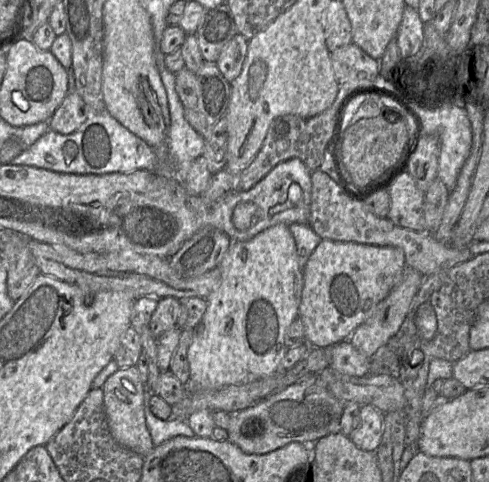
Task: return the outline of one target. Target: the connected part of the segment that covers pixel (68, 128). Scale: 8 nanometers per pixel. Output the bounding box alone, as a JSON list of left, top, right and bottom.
[48,90,89,134]

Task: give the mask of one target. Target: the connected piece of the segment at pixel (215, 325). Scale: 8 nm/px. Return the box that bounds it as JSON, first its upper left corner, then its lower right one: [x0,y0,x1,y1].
[187,224,303,389]

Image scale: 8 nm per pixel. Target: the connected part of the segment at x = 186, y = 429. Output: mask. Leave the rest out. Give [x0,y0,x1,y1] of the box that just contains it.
[143,400,195,446]

